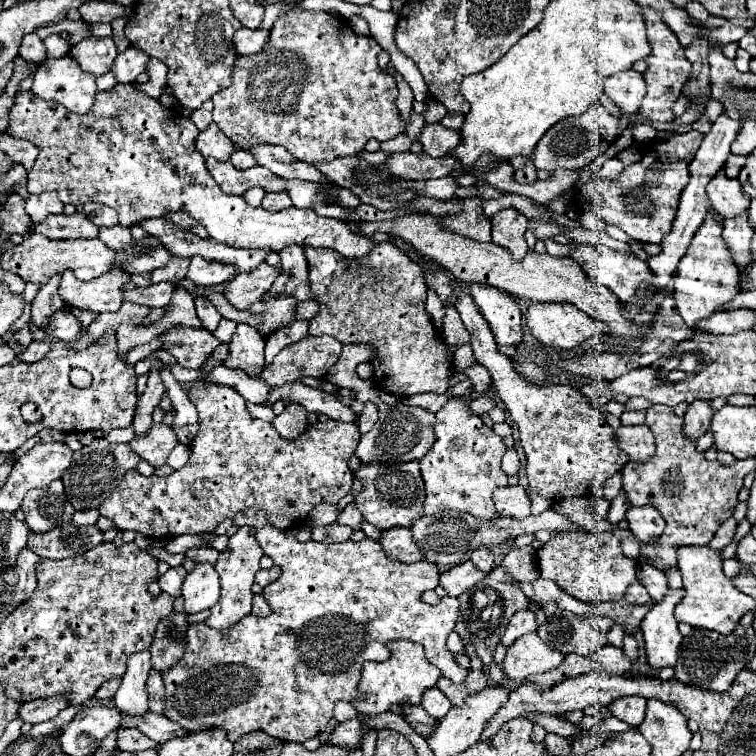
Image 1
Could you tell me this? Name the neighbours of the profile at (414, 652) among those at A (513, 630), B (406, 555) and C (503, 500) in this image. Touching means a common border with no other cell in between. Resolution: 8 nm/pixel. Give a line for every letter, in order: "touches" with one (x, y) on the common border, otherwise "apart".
A: apart
B: apart
C: apart

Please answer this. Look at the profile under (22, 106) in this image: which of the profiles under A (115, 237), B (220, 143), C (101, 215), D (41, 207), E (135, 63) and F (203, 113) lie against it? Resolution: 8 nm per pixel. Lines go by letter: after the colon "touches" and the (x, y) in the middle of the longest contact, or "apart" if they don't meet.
A: touches (122, 225)
B: touches (195, 149)
C: touches (106, 205)
D: touches (51, 190)
E: touches (124, 82)
F: touches (194, 124)

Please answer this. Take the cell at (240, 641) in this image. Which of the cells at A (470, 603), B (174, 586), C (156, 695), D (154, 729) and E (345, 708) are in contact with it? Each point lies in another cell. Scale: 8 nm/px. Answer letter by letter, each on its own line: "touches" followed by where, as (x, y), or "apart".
A: touches (457, 613)
B: apart
C: touches (164, 693)
D: touches (176, 723)
E: touches (334, 706)

